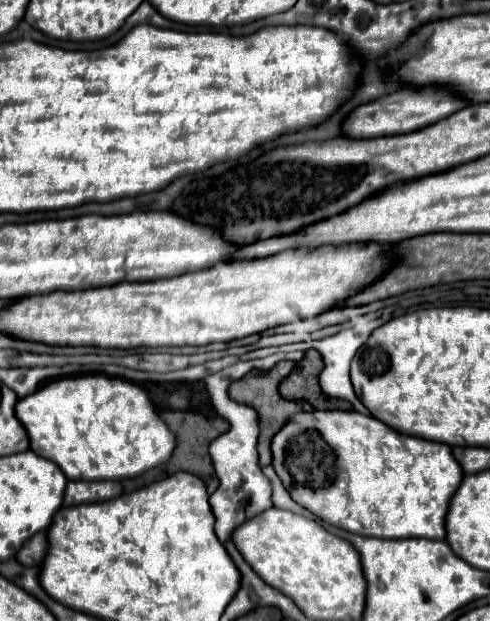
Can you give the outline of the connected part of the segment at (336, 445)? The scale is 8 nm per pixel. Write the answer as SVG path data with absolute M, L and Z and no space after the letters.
M358 411L296 413L272 439L272 455L272 465L296 503L334 527L366 537L444 539L446 509L464 477L448 445L398 433Z

